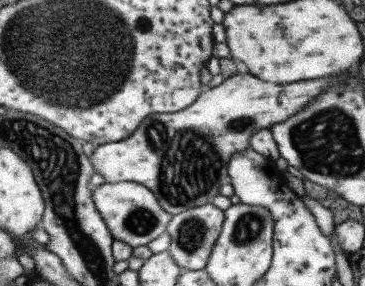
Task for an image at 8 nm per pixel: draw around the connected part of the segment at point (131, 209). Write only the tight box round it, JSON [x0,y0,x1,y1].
[95,181,173,247]

